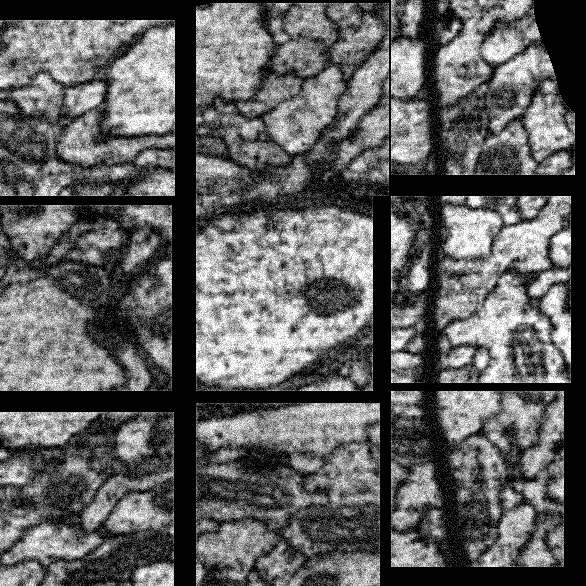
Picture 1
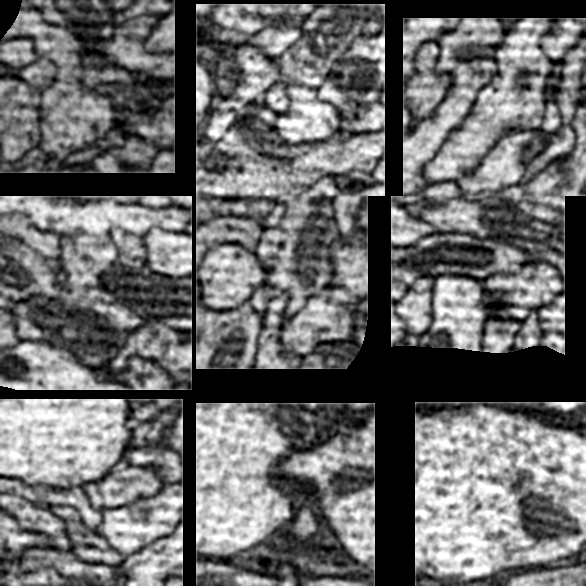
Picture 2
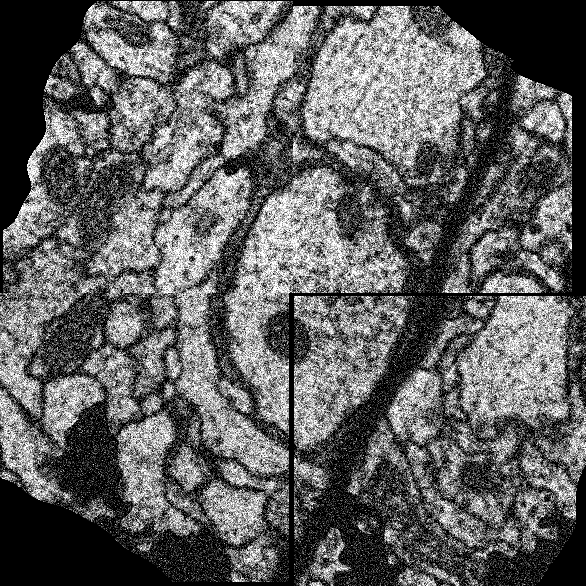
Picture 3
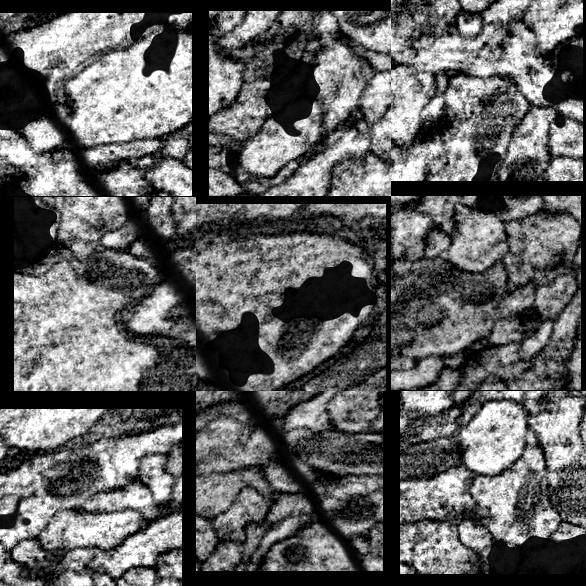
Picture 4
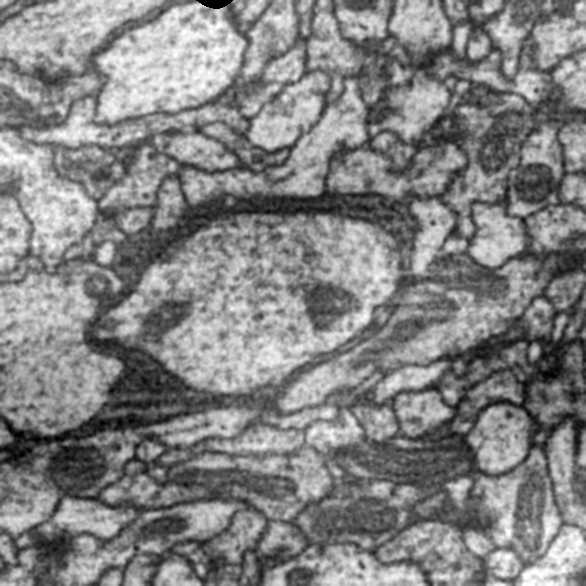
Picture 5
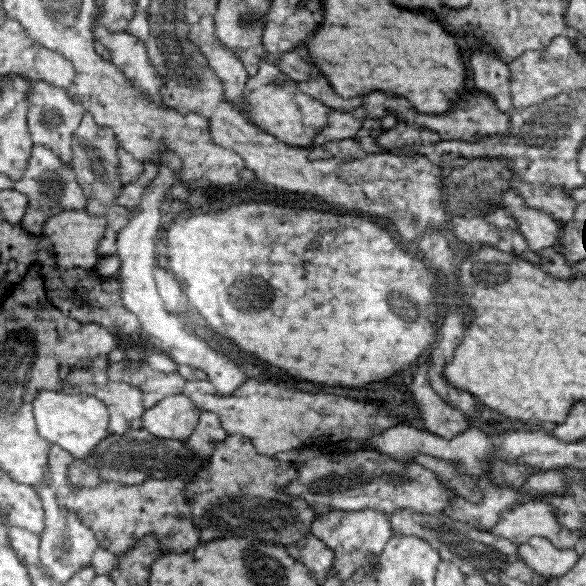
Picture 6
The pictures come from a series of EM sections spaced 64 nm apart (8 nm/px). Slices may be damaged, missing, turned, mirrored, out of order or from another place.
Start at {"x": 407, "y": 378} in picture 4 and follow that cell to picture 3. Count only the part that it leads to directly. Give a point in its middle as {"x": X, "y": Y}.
{"x": 186, "y": 255}

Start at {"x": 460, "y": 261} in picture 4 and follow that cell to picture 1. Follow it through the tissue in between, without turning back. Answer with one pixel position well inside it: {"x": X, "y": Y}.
{"x": 470, "y": 232}

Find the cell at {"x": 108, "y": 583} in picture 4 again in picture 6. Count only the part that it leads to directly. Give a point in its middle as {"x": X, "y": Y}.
{"x": 474, "y": 583}

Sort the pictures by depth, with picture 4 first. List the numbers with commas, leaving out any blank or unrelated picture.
4, 5, 2, 1, 6, 3

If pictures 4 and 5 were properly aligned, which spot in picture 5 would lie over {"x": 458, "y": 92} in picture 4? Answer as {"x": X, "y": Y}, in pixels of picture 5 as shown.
{"x": 468, "y": 103}

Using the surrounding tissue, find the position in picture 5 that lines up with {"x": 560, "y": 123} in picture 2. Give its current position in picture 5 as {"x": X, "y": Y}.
{"x": 473, "y": 32}

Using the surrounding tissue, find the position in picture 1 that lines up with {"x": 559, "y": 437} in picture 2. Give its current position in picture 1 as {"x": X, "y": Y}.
{"x": 310, "y": 217}

